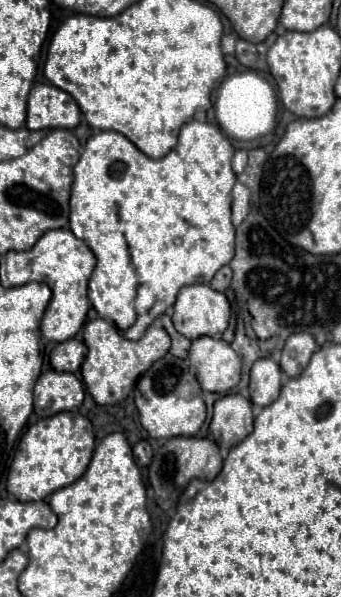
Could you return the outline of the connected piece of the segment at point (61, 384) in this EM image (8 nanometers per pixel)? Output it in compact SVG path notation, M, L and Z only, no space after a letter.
M49 369L41 373L35 385L35 413L37 417L51 417L59 411L71 411L83 403L83 397L83 383L73 373Z

